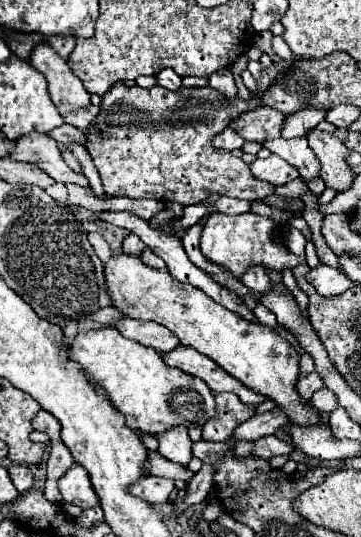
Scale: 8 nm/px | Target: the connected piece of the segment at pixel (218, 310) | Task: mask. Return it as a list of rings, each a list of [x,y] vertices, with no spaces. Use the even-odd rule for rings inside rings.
[[[116,251],[104,265],[104,275],[114,307],[126,317],[164,325],[180,339],[182,345],[214,359],[216,365],[220,365],[228,375],[252,391],[274,399],[276,405],[288,413],[294,425],[318,425],[322,421],[322,415],[318,415],[316,409],[302,405],[296,391],[296,381],[300,375],[298,351],[270,327],[244,321],[242,317],[218,305],[200,289],[176,281],[168,271],[158,271],[144,265],[136,255]]]

